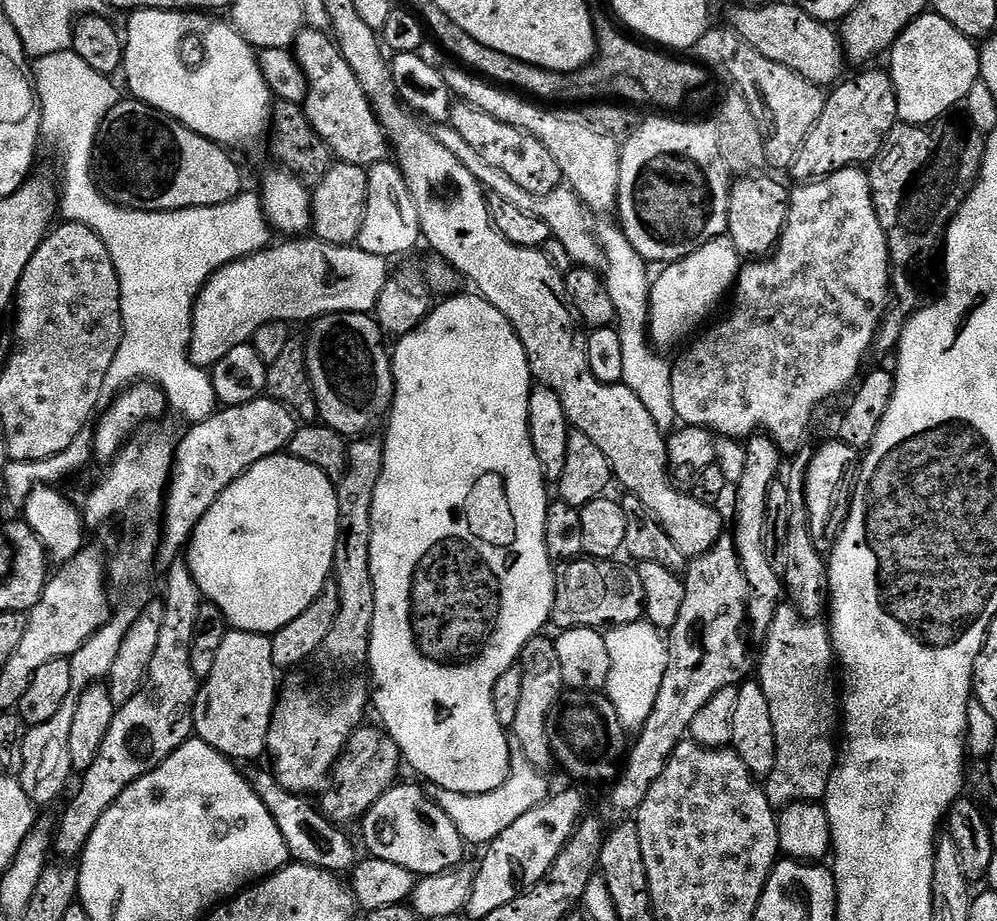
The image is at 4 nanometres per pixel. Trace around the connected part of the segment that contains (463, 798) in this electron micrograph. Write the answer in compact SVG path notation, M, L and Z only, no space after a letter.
M516 754L512 757L512 767L508 776L502 782L502 786L498 786L498 790L475 796L432 786L427 789L428 799L443 810L450 822L454 822L465 845L487 846L494 838L498 838L498 834L502 834L502 830L509 828L513 822L518 822L522 814L528 813L534 806L543 804L548 799L550 789L544 781L544 776L545 773L530 763L524 755Z

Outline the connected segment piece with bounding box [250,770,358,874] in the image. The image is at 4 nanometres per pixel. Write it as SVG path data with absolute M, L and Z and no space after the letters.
M265 770L265 772L251 773L250 783L258 794L258 798L262 798L266 810L270 810L278 830L282 830L282 838L288 847L289 857L295 863L314 866L337 874L347 873L356 867L358 855L356 856L356 848L352 845L351 838L343 832L345 831L343 827L327 820L320 813L319 807L312 805L311 808L304 801L307 799L303 795L287 792L276 781L275 775L271 771Z

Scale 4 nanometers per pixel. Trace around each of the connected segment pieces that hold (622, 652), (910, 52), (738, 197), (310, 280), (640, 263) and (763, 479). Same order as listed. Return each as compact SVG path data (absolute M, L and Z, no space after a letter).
M644 620L623 624L604 632L606 650L610 650L610 674L606 694L618 710L618 718L625 730L638 730L650 718L654 702L658 698L658 686L662 686L662 674L668 665L668 646L661 629Z
M935 14L920 16L892 43L892 81L898 98L898 114L905 124L931 124L947 117L956 103L967 101L970 86L980 78L978 48L946 18Z
M744 174L731 185L727 235L744 258L764 258L775 249L788 217L789 189L765 174Z
M288 238L283 241L285 244L273 243L261 252L227 264L209 278L196 297L190 329L190 355L199 368L211 370L218 361L226 358L230 350L234 350L234 346L249 343L253 333L264 324L287 322L295 326L299 320L311 322L319 316L329 316L335 312L375 313L382 286L386 286L390 279L389 261L378 254L366 254L366 250L359 246L304 239L308 238Z
M619 223L604 224L598 228L600 248L604 252L602 277L613 302L614 326L622 345L622 380L628 389L634 390L650 416L658 422L660 429L671 431L677 425L674 410L672 367L651 344L647 333L648 295L652 293L653 277L648 276L650 265L630 246Z
M757 434L747 437L744 444L746 450L746 466L742 470L742 478L734 485L736 492L736 532L734 539L742 562L746 582L748 583L748 615L747 627L757 638L767 636L770 622L774 622L774 614L786 596L786 589L781 573L774 563L770 551L770 525L768 522L768 495L770 486L777 483L780 472L782 453L772 437Z

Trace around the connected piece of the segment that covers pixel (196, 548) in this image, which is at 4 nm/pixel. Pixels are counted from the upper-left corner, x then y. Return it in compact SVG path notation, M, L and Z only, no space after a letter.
M287 454L262 458L246 470L214 502L210 512L192 532L186 559L205 601L222 610L225 621L237 632L273 634L296 618L323 590L336 562L338 542L336 484L318 466Z

